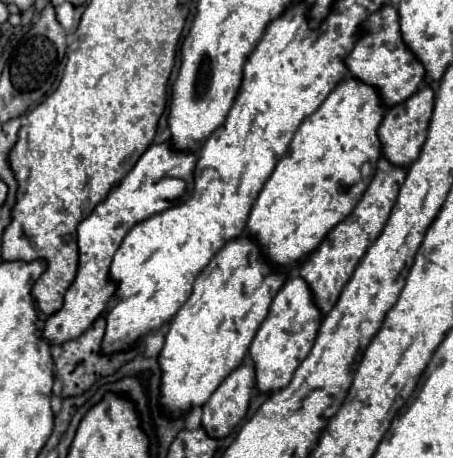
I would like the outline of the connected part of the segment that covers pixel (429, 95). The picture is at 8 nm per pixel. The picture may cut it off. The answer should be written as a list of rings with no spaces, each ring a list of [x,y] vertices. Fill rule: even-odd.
[[[421,87],[407,101],[403,101],[401,105],[393,105],[383,115],[383,121],[377,129],[377,135],[379,135],[381,151],[383,151],[387,161],[391,161],[393,165],[399,165],[399,167],[409,167],[419,157],[419,151],[421,151],[421,147],[425,143],[425,137],[427,137],[429,119],[431,119],[431,113],[433,113],[433,101],[435,101],[433,89],[431,87]]]

